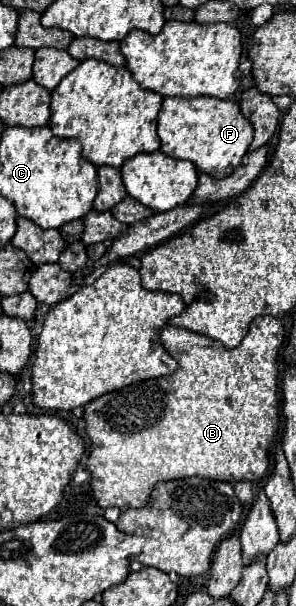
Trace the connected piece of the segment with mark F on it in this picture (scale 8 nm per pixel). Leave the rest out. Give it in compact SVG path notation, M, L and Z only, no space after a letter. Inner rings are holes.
M165 97L157 117L157 133L161 139L161 151L165 155L175 159L189 159L197 165L199 171L215 177L229 175L231 171L235 171L253 141L253 125L249 119L243 117L239 105L229 99L217 97Z

